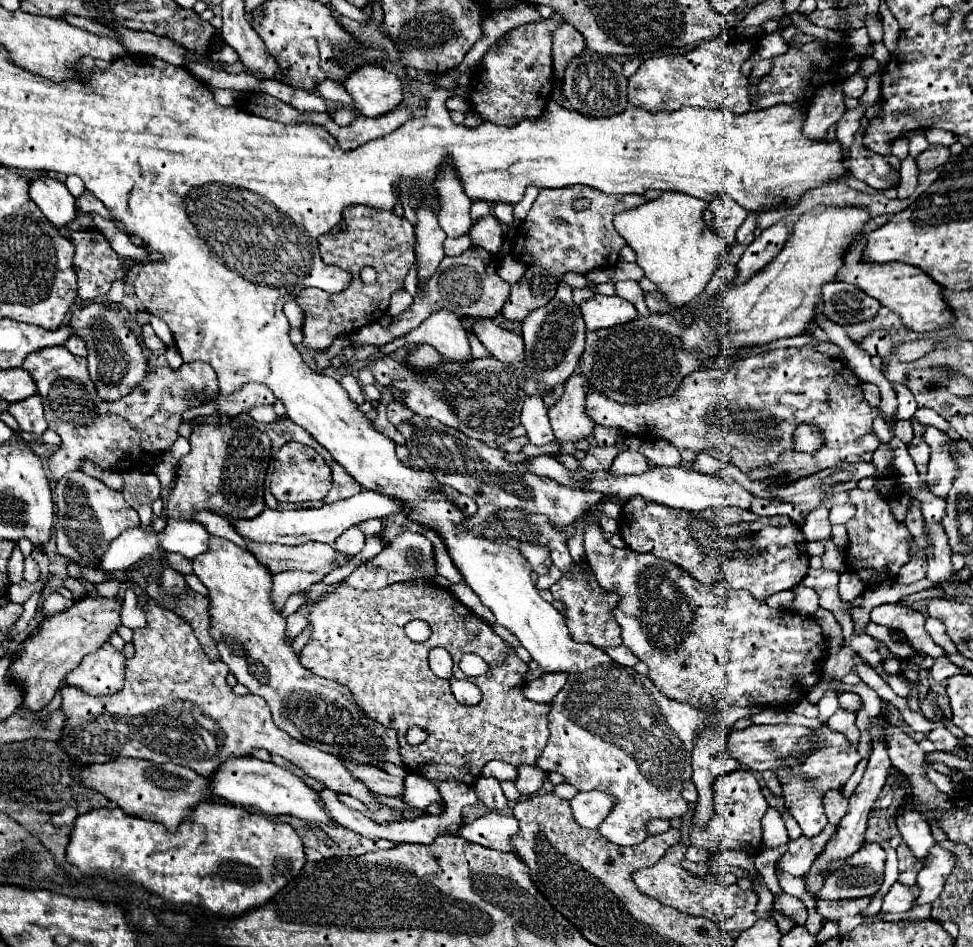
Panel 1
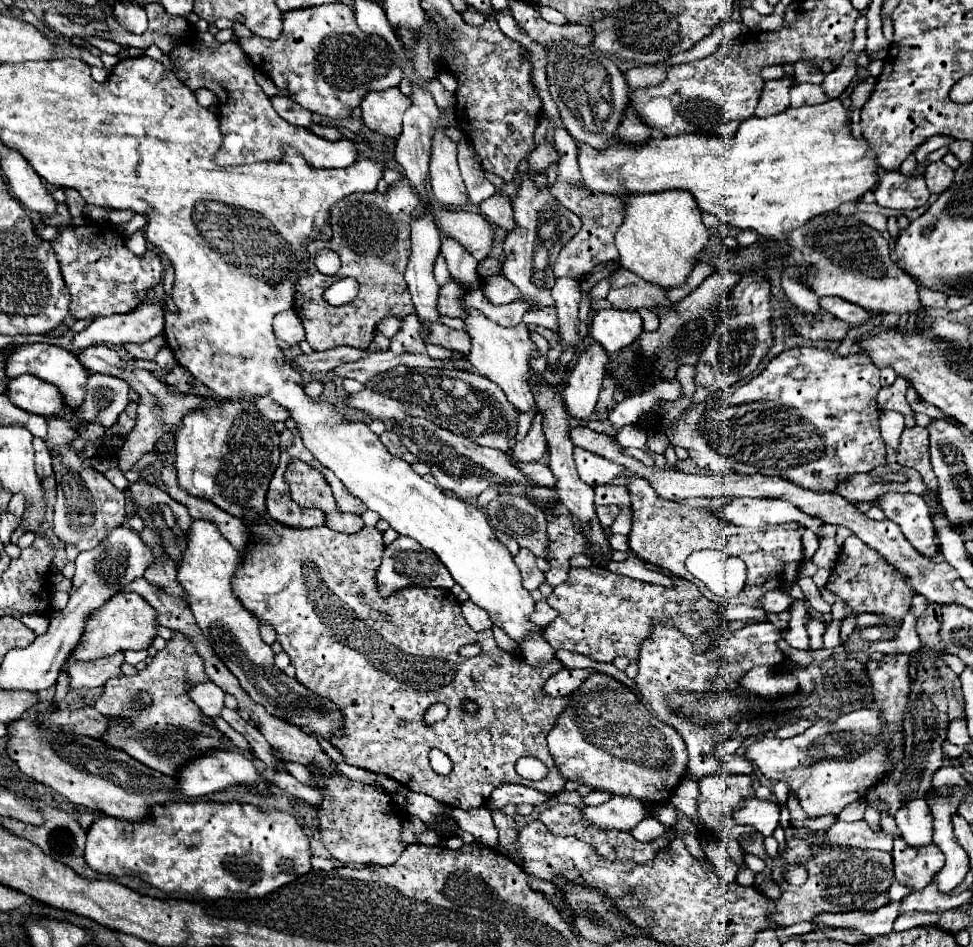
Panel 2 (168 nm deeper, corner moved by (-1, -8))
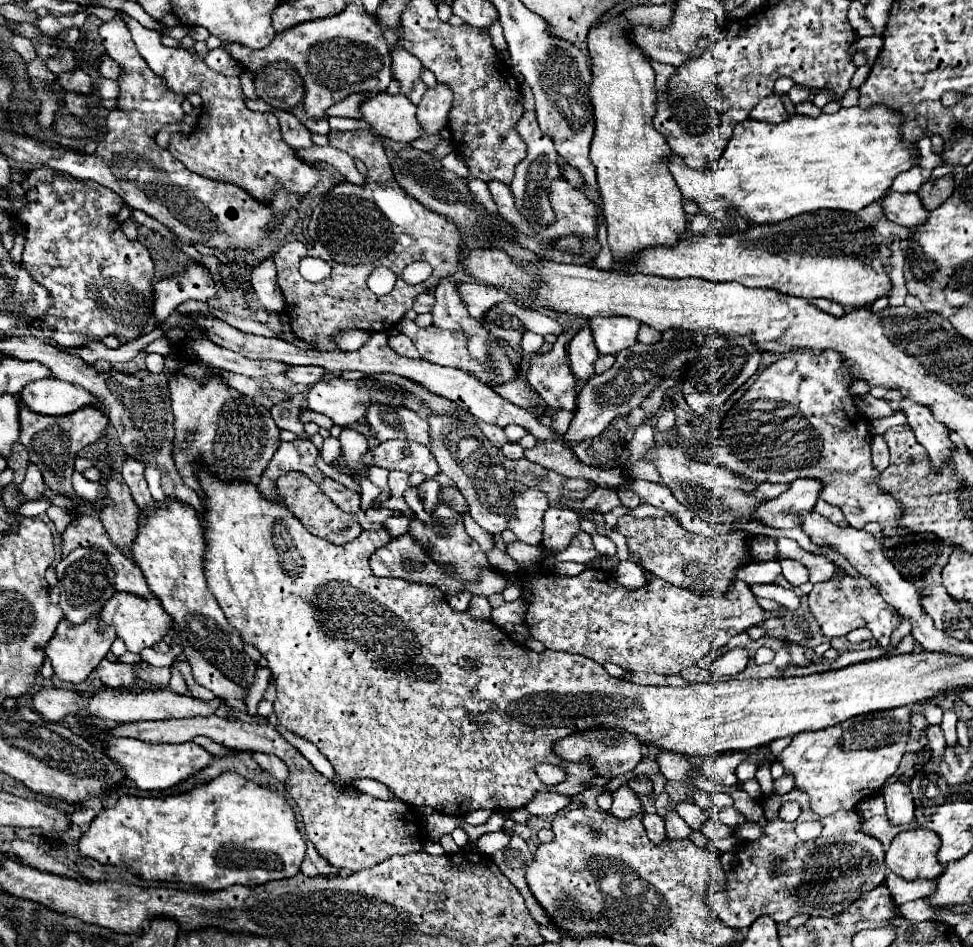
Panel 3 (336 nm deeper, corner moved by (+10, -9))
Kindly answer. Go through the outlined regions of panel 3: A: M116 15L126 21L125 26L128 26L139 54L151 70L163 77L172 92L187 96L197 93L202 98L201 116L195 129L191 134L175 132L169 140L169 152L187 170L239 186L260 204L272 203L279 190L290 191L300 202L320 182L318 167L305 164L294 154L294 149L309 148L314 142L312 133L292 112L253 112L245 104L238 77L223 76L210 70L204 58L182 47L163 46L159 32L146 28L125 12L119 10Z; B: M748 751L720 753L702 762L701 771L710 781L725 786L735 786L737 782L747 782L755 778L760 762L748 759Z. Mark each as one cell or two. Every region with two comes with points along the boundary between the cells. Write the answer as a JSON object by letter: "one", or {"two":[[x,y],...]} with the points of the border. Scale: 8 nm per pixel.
{"A":{"two":[[274,112],[278,119],[281,137],[293,149]]},"B":{"two":[[747,759],[735,769],[738,781]]}}

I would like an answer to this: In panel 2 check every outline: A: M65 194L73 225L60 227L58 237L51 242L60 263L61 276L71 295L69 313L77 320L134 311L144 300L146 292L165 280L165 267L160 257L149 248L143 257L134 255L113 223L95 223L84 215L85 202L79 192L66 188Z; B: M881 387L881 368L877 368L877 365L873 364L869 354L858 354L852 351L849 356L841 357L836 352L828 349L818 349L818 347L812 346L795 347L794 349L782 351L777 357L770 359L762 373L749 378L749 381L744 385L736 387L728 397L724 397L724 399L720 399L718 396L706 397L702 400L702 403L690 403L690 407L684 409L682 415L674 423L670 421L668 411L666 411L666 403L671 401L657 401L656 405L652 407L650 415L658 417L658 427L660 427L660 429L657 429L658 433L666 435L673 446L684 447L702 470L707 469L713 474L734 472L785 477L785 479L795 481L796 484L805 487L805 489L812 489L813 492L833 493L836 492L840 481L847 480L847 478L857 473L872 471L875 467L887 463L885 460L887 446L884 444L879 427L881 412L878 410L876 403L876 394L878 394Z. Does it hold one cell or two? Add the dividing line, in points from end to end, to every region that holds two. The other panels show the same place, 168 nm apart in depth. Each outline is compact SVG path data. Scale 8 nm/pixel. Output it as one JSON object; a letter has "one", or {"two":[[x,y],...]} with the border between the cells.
{"A":"one","B":"one"}

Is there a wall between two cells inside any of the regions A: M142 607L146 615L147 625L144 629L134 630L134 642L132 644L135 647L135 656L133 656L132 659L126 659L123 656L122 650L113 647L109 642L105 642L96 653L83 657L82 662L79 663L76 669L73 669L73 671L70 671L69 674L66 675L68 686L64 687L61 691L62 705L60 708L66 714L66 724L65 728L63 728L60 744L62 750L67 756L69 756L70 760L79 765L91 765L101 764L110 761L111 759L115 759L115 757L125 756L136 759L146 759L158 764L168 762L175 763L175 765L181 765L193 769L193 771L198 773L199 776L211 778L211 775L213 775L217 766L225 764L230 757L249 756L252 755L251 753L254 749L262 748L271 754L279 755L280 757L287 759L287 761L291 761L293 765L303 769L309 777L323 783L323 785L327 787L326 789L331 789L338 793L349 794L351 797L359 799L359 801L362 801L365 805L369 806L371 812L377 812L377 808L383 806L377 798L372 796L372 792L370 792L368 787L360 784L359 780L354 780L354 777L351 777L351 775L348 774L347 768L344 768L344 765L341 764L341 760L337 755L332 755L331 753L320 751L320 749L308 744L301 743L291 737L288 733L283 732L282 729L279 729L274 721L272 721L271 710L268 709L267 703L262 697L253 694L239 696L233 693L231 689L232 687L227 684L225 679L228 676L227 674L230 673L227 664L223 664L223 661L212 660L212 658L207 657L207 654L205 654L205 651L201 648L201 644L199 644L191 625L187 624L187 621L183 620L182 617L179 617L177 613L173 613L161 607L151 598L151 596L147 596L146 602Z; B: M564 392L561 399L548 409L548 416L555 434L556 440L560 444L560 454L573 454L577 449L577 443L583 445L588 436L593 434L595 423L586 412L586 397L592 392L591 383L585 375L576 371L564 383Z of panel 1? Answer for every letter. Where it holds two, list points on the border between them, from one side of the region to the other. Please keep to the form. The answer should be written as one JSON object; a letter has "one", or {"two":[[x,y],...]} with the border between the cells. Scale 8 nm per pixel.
{"A":{"two":[[126,659],[124,680],[114,692],[88,694],[77,686],[68,685]]},"B":"one"}

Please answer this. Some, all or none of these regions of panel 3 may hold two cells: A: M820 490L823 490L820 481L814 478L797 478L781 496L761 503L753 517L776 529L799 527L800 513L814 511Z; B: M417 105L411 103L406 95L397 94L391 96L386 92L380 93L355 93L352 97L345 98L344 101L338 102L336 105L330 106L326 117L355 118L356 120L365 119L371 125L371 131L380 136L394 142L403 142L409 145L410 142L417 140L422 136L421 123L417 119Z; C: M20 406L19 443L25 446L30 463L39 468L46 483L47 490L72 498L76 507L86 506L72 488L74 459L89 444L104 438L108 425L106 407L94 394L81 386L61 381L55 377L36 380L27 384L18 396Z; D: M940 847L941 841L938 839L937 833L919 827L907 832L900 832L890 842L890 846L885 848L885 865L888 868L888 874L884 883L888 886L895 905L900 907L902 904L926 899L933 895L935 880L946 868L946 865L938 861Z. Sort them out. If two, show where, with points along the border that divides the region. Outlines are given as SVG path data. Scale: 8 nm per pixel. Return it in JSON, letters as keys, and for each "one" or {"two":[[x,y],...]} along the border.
{"A":"one","B":{"two":[[375,94],[367,98],[360,105],[362,117]]},"C":{"two":[[19,395],[37,413],[61,415],[90,405],[107,417]]},"D":{"two":[[888,871],[890,870],[907,880],[915,878],[932,878],[934,880]]}}

